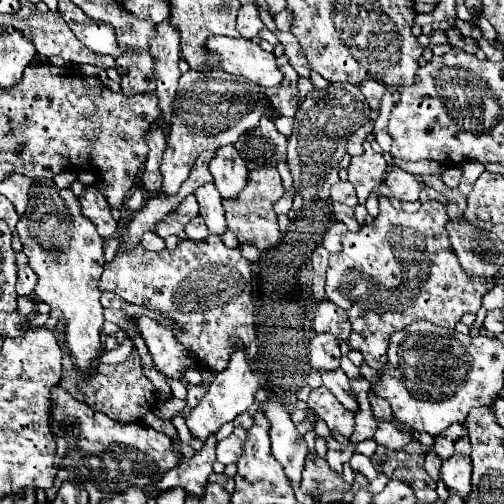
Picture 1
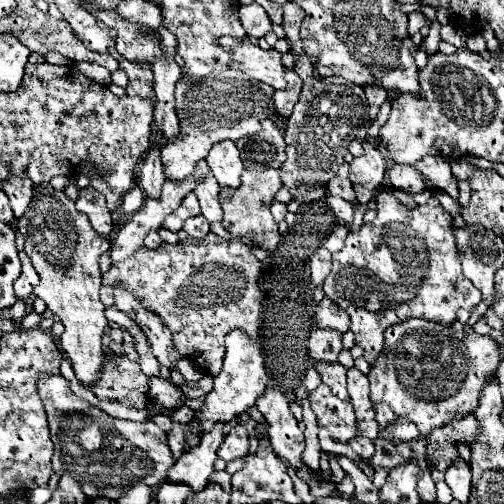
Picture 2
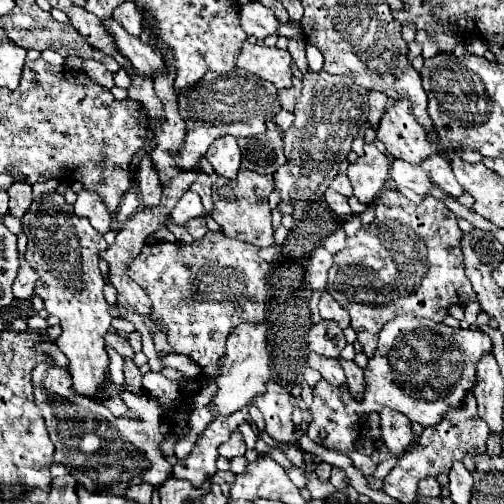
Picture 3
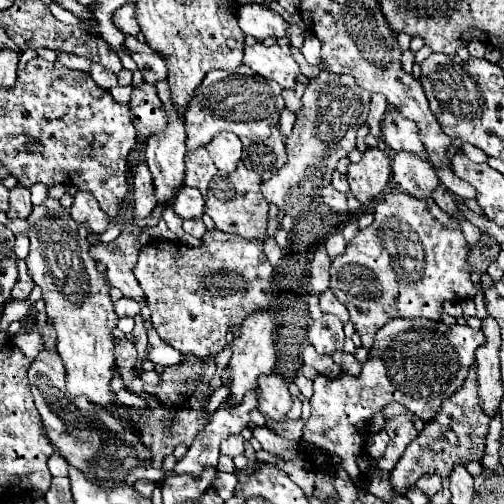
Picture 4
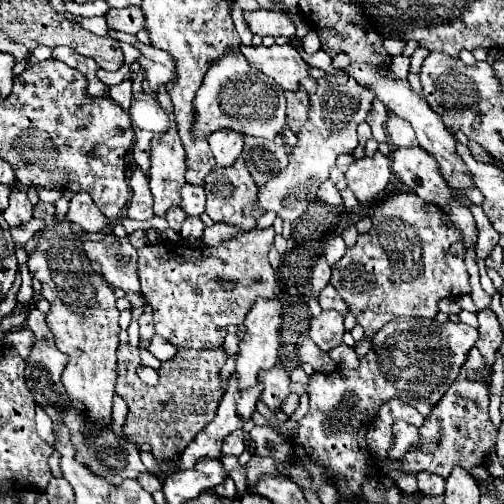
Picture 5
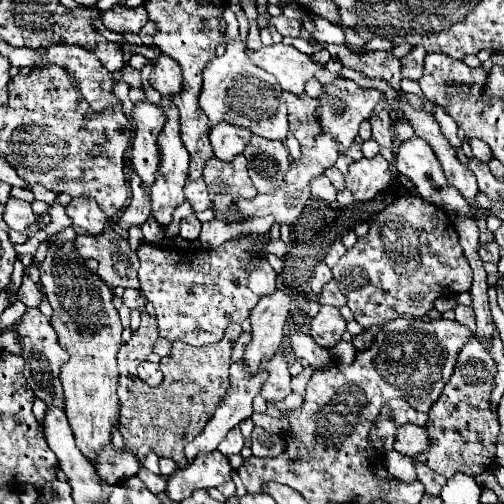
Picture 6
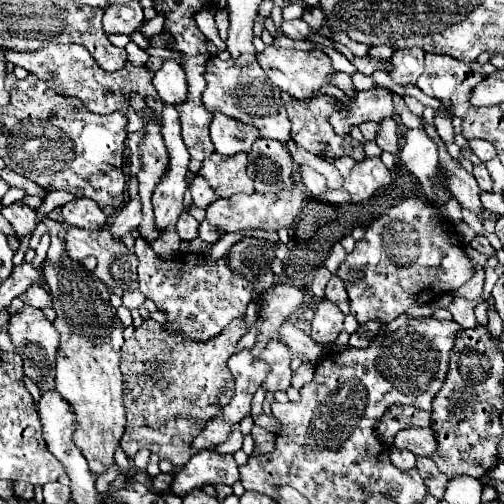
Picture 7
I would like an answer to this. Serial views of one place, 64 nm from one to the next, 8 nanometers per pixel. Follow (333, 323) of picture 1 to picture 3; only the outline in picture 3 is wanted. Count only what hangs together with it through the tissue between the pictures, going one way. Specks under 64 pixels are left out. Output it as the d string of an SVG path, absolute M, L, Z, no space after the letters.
M322 292L322 298L320 298L320 304L318 304L318 310L320 310L320 318L322 320L332 320L336 322L340 328L348 328L350 326L350 316L344 308L340 308L340 304L328 296L328 292Z

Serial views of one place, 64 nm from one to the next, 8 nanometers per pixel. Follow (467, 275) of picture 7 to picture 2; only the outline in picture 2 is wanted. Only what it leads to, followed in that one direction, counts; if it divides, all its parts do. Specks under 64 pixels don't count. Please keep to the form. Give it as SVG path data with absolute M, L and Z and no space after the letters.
M380 190L376 194L376 202L376 220L364 224L358 232L348 232L344 248L332 254L332 270L322 286L326 298L348 312L352 320L350 330L354 332L354 342L364 350L368 364L374 364L384 350L384 332L392 324L404 322L408 318L424 318L450 326L456 320L456 310L474 310L482 300L480 290L462 274L452 232L452 216L440 206L436 198L430 198L424 206L408 210L392 196L392 192Z

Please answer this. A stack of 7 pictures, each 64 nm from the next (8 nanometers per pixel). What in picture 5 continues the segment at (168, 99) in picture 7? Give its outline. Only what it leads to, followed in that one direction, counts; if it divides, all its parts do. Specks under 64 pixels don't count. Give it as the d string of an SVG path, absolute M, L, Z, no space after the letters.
M136 42L132 46L136 46L140 50L138 64L146 72L146 80L152 90L158 90L158 86L164 86L174 78L176 68L174 68L174 60L172 60L172 56L168 56L168 52L152 48L150 44L142 44L142 42Z

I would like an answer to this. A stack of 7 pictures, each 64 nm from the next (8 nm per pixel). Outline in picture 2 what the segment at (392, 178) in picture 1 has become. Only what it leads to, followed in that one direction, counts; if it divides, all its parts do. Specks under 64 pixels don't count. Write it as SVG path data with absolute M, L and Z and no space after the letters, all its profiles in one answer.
M394 164L388 170L388 180L392 188L404 190L404 192L412 192L412 194L420 194L426 190L426 182L422 180L422 176L412 168L412 166L404 166L404 164Z

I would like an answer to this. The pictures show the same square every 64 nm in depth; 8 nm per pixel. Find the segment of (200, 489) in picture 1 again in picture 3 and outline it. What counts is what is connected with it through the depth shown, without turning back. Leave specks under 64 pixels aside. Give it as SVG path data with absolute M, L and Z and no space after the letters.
M248 406L238 410L232 416L216 416L216 420L212 420L208 424L208 428L200 434L200 438L196 440L188 458L178 460L174 464L172 476L184 478L184 480L192 482L196 488L200 488L200 484L204 484L204 480L208 480L216 472L218 446L224 440L228 440L228 436L234 430L238 430L238 424L244 422L246 414L248 414Z

